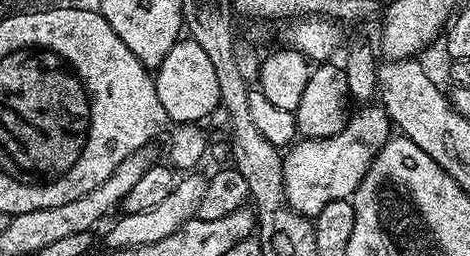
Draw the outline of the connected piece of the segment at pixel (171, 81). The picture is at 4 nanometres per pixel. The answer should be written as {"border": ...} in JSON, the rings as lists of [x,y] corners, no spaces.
{"border":[[[178,39],[175,47],[167,51],[167,59],[163,59],[155,71],[155,91],[159,95],[159,103],[163,103],[166,118],[173,123],[204,122],[204,117],[218,112],[221,104],[214,65],[199,43],[190,39]]]}

